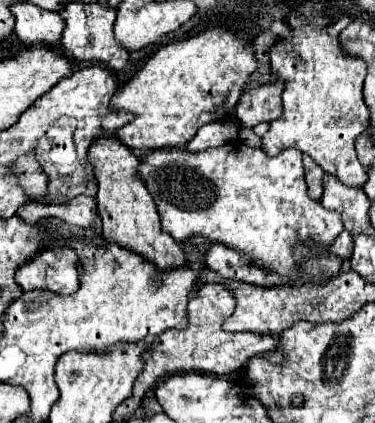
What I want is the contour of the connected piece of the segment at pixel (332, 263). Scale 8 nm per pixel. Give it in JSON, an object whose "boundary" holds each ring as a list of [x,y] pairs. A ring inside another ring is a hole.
{"boundary":[[[237,140],[229,142],[229,146],[203,152],[179,148],[151,150],[141,158],[137,174],[155,200],[163,230],[177,242],[199,234],[211,242],[241,250],[257,266],[293,280],[329,280],[341,272],[343,262],[329,254],[311,258],[299,266],[293,260],[293,246],[297,242],[327,248],[343,230],[337,212],[325,210],[309,198],[301,152],[295,148],[267,156],[261,148],[251,148]]]}

